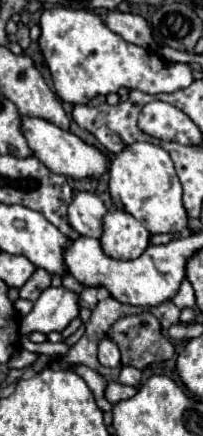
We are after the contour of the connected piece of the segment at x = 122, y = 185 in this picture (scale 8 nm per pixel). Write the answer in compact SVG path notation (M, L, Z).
M137 141L113 157L109 169L109 193L115 207L139 219L149 233L185 233L187 211L181 203L181 183L167 151L155 143Z

